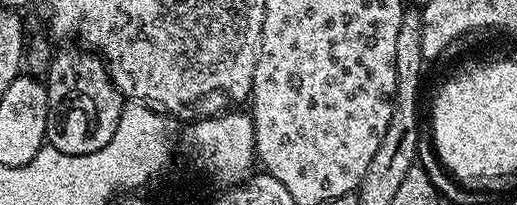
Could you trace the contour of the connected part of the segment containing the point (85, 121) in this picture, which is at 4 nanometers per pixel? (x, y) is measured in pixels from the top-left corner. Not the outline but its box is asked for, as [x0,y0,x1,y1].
[46,49,126,155]

